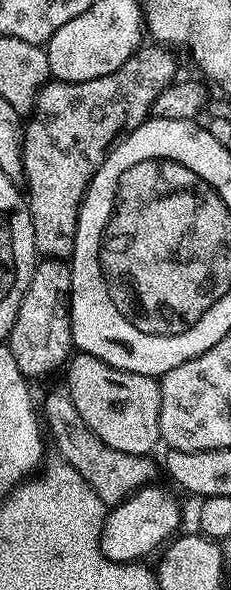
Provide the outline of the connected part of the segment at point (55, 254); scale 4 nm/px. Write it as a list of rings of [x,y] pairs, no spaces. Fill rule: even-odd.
[[[160,45],[146,46],[139,46],[134,55],[128,57],[124,65],[120,65],[120,69],[104,77],[79,83],[66,83],[62,79],[54,79],[47,81],[38,90],[33,114],[25,120],[22,133],[22,178],[34,230],[34,250],[39,256],[64,260],[69,260],[73,256],[78,209],[82,206],[82,198],[86,196],[92,177],[105,161],[112,144],[123,134],[122,126],[125,125],[126,118],[129,115],[145,116],[156,97],[160,97],[164,88],[175,82],[174,59],[170,56],[173,54]]]

